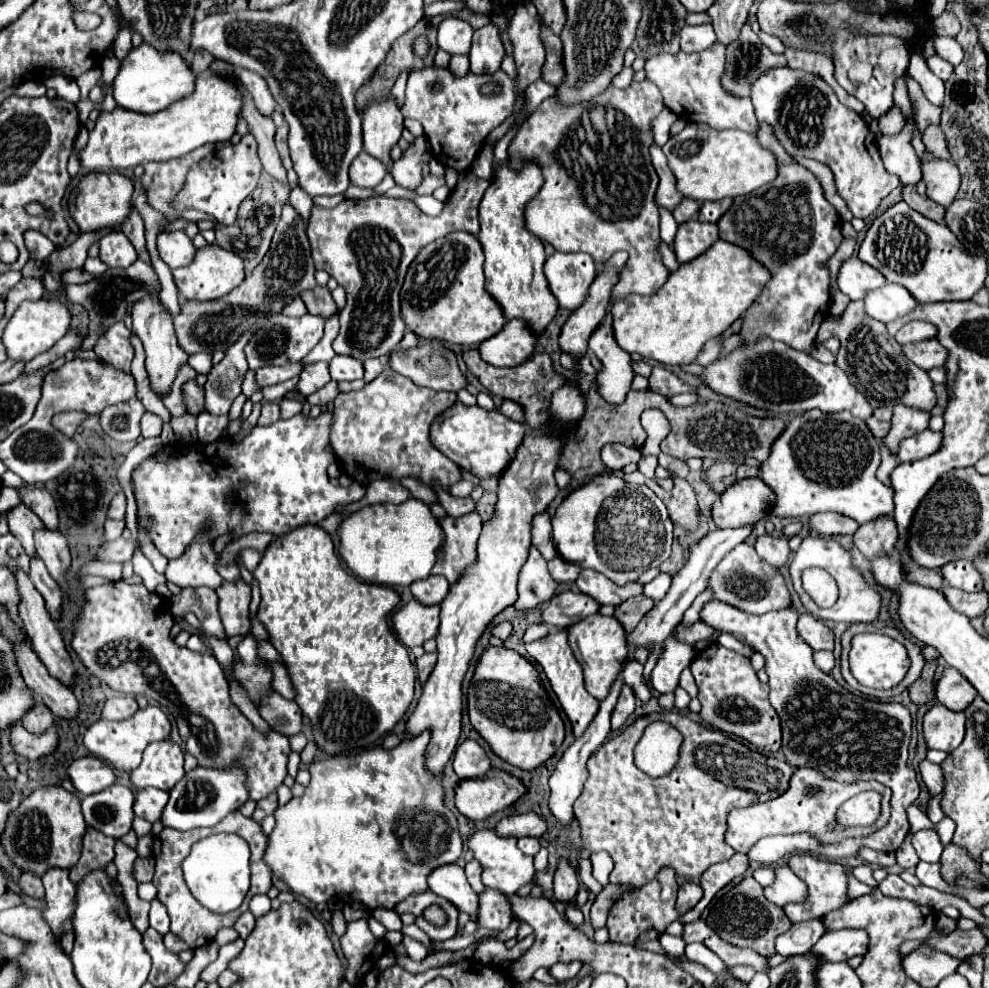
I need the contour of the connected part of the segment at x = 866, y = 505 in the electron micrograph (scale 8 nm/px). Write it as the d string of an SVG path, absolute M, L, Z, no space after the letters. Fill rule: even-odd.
M809 410L791 420L781 438L777 438L777 442L773 444L771 456L761 464L761 478L767 482L767 486L771 486L771 490L775 490L777 496L769 512L773 516L785 518L807 518L817 512L835 510L849 514L849 518L855 518L859 524L871 522L879 516L891 516L895 508L893 488L877 480L875 470L879 468L879 464L881 456L877 450L877 440L863 420L853 418L853 414L849 412L823 414L821 410Z

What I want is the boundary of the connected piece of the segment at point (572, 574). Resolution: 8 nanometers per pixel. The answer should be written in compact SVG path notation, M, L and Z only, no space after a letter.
M555 556L553 560L549 560L547 566L549 566L549 572L553 574L553 578L559 584L571 584L571 582L575 582L577 580L577 574L581 572L581 566L571 564L571 562L565 562L559 556Z

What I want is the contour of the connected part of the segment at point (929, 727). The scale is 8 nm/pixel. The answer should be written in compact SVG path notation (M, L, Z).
M935 704L923 720L923 736L929 748L951 752L965 736L965 714L947 710L943 704Z

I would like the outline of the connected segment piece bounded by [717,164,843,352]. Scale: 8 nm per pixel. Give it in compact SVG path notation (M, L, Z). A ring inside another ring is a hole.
M783 164L771 184L735 198L729 214L725 214L717 226L723 240L745 246L773 272L763 294L745 312L741 326L743 344L755 342L761 336L759 332L765 330L769 338L809 352L819 330L819 316L821 312L829 312L827 260L843 240L841 218L835 206L827 202L819 178L799 164ZM749 320L753 320L753 324L749 324Z

